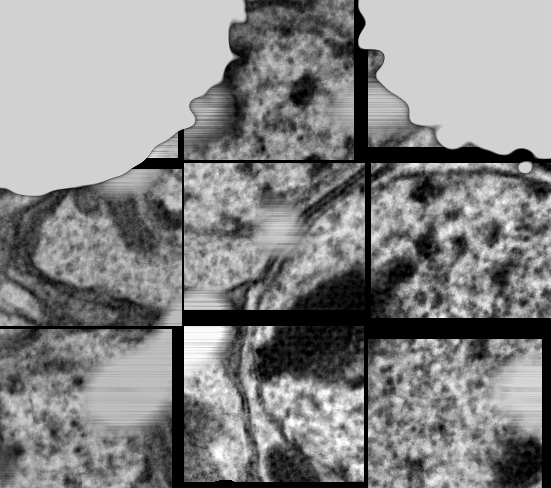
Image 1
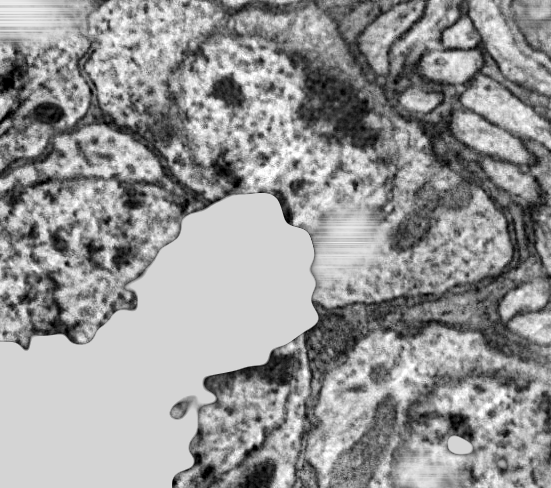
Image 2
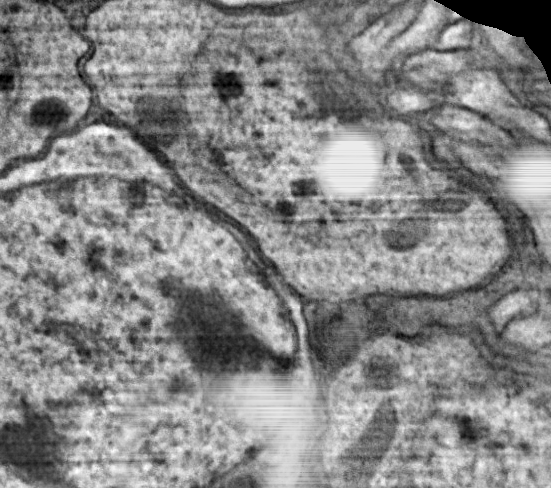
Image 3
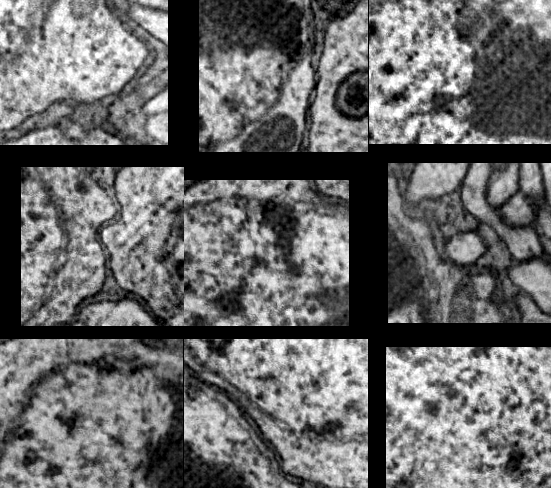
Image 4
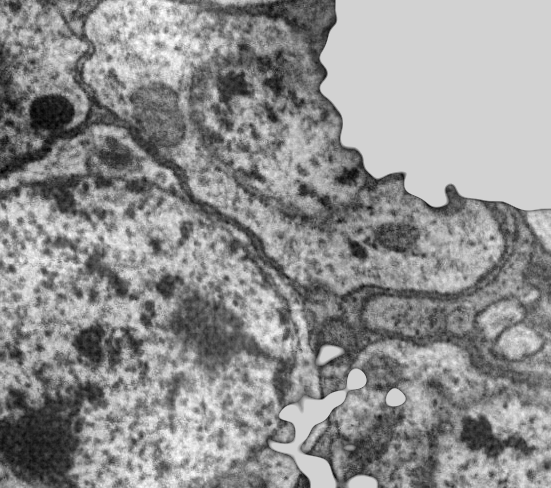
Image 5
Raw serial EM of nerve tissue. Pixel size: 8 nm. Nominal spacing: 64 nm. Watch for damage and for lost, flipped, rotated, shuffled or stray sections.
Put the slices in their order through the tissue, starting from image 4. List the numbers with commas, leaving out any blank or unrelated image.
4, 1, 2, 3, 5

